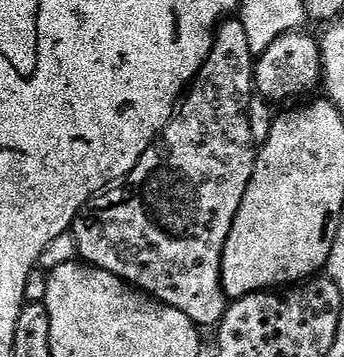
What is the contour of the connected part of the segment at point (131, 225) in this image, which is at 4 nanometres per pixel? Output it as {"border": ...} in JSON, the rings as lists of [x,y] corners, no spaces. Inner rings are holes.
{"border":[[[232,16],[221,21],[216,28],[216,36],[212,39],[212,50],[204,61],[204,66],[198,75],[198,81],[194,89],[183,99],[182,105],[175,111],[174,117],[159,138],[149,146],[148,151],[138,160],[138,164],[123,179],[122,184],[113,185],[111,188],[99,193],[72,221],[71,234],[76,238],[79,257],[90,266],[96,266],[100,270],[110,272],[118,276],[124,282],[129,282],[137,290],[152,295],[159,302],[165,302],[170,308],[178,308],[197,327],[215,327],[222,319],[230,305],[230,299],[224,293],[224,285],[220,279],[222,272],[222,256],[226,248],[226,240],[230,236],[230,228],[238,216],[238,210],[242,208],[242,200],[246,196],[246,188],[256,171],[256,156],[258,146],[251,136],[251,118],[248,113],[251,110],[251,102],[256,90],[256,58],[250,48],[250,40],[246,36],[246,28],[240,23],[239,17]]]}

